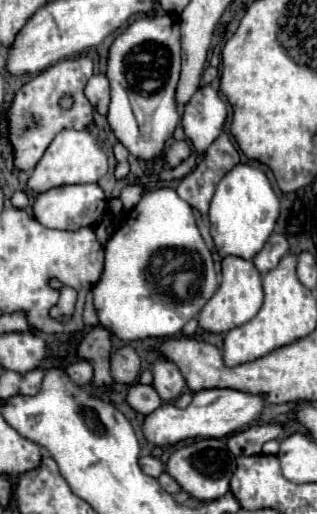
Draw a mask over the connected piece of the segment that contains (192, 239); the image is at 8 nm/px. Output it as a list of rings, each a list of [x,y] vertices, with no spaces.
[[[158,188],[158,190],[148,190],[142,196],[142,200],[130,212],[126,226],[122,226],[120,230],[116,230],[114,236],[108,240],[108,244],[106,244],[104,272],[102,272],[100,282],[94,286],[94,306],[96,306],[96,312],[98,312],[100,324],[108,324],[108,328],[112,328],[112,334],[116,334],[120,340],[130,342],[130,340],[142,340],[142,338],[170,338],[170,336],[180,334],[182,328],[184,328],[184,324],[188,320],[192,320],[194,316],[198,316],[198,312],[214,296],[216,290],[218,290],[218,278],[216,278],[216,272],[214,272],[212,254],[210,254],[210,250],[206,248],[206,244],[204,244],[204,240],[200,236],[200,230],[196,226],[196,218],[194,218],[194,212],[192,212],[190,204],[184,202],[184,200],[180,200],[180,196],[172,188]]]

